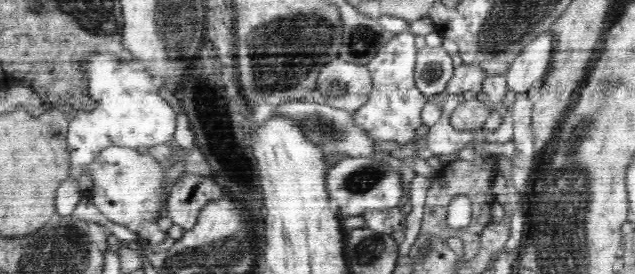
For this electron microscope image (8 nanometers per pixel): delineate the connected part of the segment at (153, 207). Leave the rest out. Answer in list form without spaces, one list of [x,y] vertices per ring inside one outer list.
[[[108,145],[86,165],[86,174],[92,174],[94,180],[94,188],[88,192],[88,196],[108,220],[132,228],[136,234],[146,238],[146,243],[158,245],[166,240],[166,232],[156,226],[160,216],[164,168],[151,155],[140,154],[138,150],[124,146]]]

